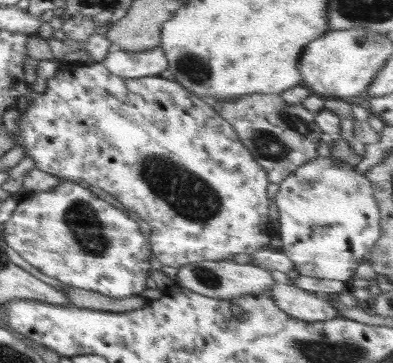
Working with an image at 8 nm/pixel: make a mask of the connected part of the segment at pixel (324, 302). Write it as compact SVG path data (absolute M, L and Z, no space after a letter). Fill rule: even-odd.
M277 282L272 288L268 288L268 292L276 306L294 318L316 322L340 316L334 302L325 295Z

